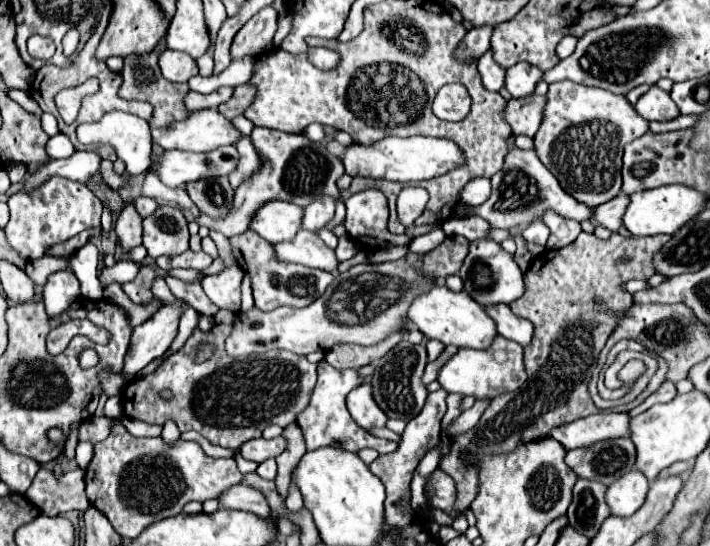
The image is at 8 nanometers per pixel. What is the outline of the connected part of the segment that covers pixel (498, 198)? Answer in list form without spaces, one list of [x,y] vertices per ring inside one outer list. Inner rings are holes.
[[[513,147],[505,157],[503,169],[491,177],[491,183],[493,183],[491,197],[485,203],[472,207],[471,212],[489,221],[493,227],[499,227],[499,229],[525,227],[533,223],[543,209],[555,209],[555,213],[563,217],[571,217],[575,221],[591,219],[591,209],[575,201],[569,193],[561,189],[555,175],[539,161],[533,149]]]

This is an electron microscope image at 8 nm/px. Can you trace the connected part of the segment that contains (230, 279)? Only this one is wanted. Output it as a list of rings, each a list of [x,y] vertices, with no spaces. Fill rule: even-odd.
[[[239,267],[223,269],[217,275],[207,275],[201,285],[207,297],[221,309],[239,311],[241,309],[241,279],[243,271]]]

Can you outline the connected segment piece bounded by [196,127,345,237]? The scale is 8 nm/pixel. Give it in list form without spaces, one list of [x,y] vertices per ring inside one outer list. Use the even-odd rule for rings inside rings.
[[[255,127],[251,133],[251,141],[263,157],[261,171],[257,175],[253,175],[253,179],[249,179],[247,183],[243,183],[235,189],[233,205],[225,217],[213,219],[201,213],[196,219],[199,225],[207,223],[209,227],[221,231],[225,237],[235,237],[249,229],[251,213],[255,213],[255,209],[259,205],[263,205],[263,201],[281,199],[281,201],[289,201],[299,207],[305,207],[309,203],[309,199],[319,197],[319,193],[335,195],[337,197],[335,215],[345,215],[345,205],[339,201],[339,189],[335,185],[335,181],[343,175],[345,169],[343,169],[341,159],[333,157],[325,149],[323,143],[317,145],[317,143],[311,143],[305,135],[289,135],[289,133],[265,129],[265,127]]]

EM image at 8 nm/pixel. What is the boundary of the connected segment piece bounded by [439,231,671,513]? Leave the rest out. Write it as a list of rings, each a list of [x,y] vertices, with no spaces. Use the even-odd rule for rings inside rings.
[[[579,233],[579,237],[559,251],[545,249],[541,255],[537,255],[531,261],[529,271],[525,273],[525,293],[517,301],[513,301],[509,307],[517,317],[529,319],[535,327],[531,343],[523,349],[525,351],[525,371],[527,381],[517,391],[501,393],[491,401],[491,405],[485,409],[479,423],[455,437],[449,455],[440,461],[439,468],[447,475],[453,477],[457,487],[457,505],[455,511],[465,511],[471,501],[475,499],[479,491],[479,463],[487,455],[501,455],[513,451],[517,445],[535,441],[549,435],[549,429],[555,425],[575,421],[579,417],[587,417],[593,413],[601,413],[601,409],[595,407],[587,393],[587,383],[591,379],[591,373],[597,365],[599,353],[611,335],[611,329],[615,329],[615,317],[607,313],[611,309],[613,313],[623,313],[623,309],[633,305],[633,295],[627,293],[621,285],[629,279],[647,279],[655,271],[651,269],[651,257],[669,241],[669,235],[653,235],[653,237],[623,237],[619,233],[613,233],[607,241],[597,239],[593,233]],[[599,295],[603,299],[603,305],[595,305],[593,297]]]

